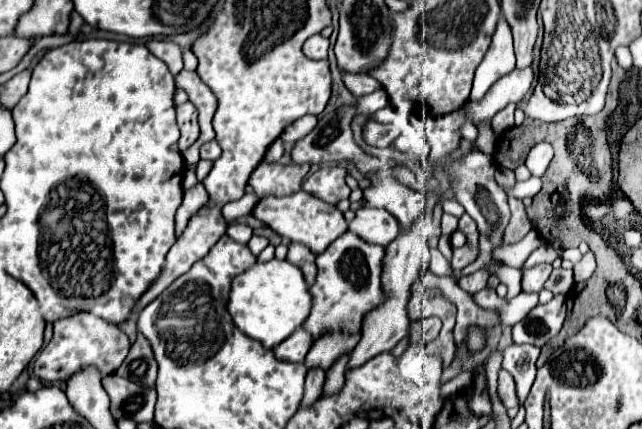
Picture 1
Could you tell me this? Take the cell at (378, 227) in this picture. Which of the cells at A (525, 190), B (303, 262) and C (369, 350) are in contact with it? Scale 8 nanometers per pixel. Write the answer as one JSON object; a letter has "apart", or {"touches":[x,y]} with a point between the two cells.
{"A":"apart","B":"apart","C":{"touches":[393,240]}}

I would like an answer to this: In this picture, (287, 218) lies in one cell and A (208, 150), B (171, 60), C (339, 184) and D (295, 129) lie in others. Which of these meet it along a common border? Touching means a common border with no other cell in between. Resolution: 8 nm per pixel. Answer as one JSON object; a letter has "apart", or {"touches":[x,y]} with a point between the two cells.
{"A":"apart","B":"apart","C":{"touches":[318,197]},"D":"apart"}

